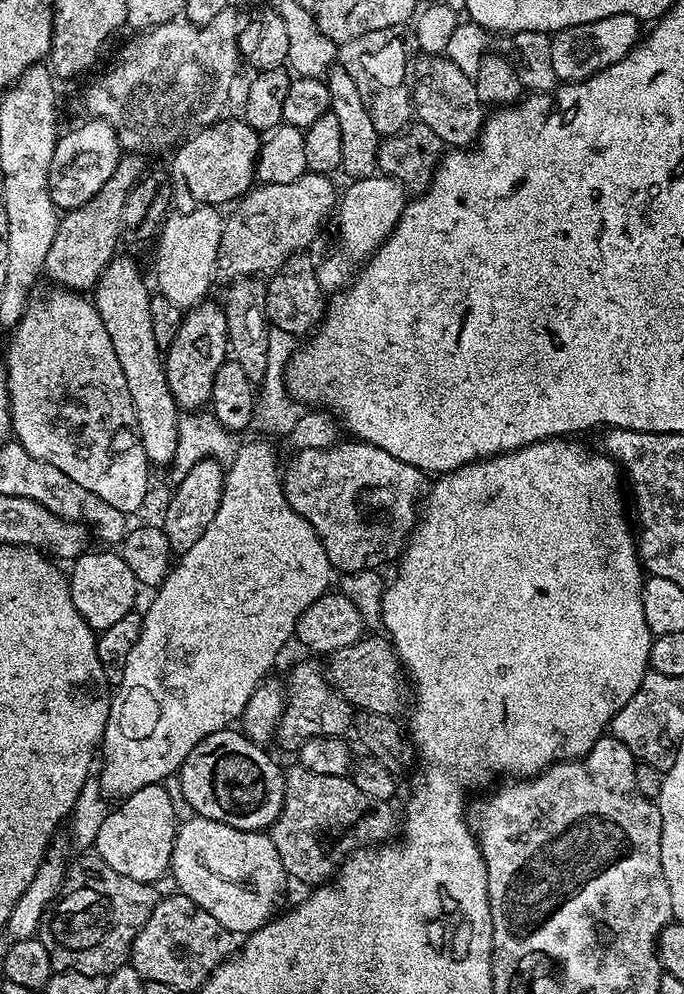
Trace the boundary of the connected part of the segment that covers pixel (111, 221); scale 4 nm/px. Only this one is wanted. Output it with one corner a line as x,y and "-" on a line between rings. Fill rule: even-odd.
140,154
121,155
118,166
114,166
114,170
108,173
106,186
102,186
102,190
98,190
90,202
67,209
61,215
54,242
50,242
50,254
46,254
43,267
53,285
81,294
95,288
104,268
117,255
116,243
122,237
122,206
126,206
130,190
146,174
144,160
145,157

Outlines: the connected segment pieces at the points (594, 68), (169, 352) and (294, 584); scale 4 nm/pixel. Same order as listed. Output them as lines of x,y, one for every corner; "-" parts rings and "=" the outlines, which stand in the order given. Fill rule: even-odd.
614,14
610,18
598,18
598,22
586,22
570,26
552,36
552,57
557,81
589,80
594,74
618,62
641,39
641,21
630,14
=
201,302
181,315
178,334
163,353
163,363
170,390
180,406
200,410
212,399
214,374
229,355
226,314
219,303
=
254,438
258,440
248,440
244,445
242,443
235,449
234,455
230,460
230,467
224,474
224,497
218,506
218,510
211,520
206,534
190,546
190,550
179,553
178,559
169,567
168,575
165,576
160,587
155,589
152,605
149,606
148,612
143,613
144,625
142,634
138,634
138,642
134,642
134,650
130,650
130,655
126,657
126,666
120,679
120,683
115,685
114,691
110,696
108,705
108,721
104,731
104,739
100,741
98,749
99,755
104,756
104,765
100,768
98,783
101,793
113,801
119,802
125,796
134,794
134,790
142,790
142,786
159,784
175,777
180,771
182,762
202,738
214,734
218,730
235,725
243,717
246,702
254,694
254,690
265,679
264,676
272,668
272,663
276,660
276,655
280,652
280,647
289,639
293,639
296,631
298,618
318,597
323,596
329,591
328,584
334,580
334,569
314,526
290,506
290,502
284,496
284,486
282,483
282,472
278,467
276,469
276,452
267,444
269,442
264,438

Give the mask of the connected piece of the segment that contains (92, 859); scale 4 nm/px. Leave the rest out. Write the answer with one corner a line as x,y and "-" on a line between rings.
89,854
74,860
67,865
64,885
41,923
38,938
50,954
53,972
81,972
107,978
114,970
129,963
134,938
138,930
146,926
146,918
154,914
154,906
160,901
160,895
156,893
155,883
143,884
134,878
126,878
126,874
118,874
118,870
106,866
100,856

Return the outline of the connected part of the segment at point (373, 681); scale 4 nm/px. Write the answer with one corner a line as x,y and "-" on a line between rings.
380,634
365,635
350,646
342,646
342,650
331,653
327,657
326,675
329,684
352,705
353,709
396,718
401,715
399,712
404,708
404,695
409,695
410,688
392,641
378,635

